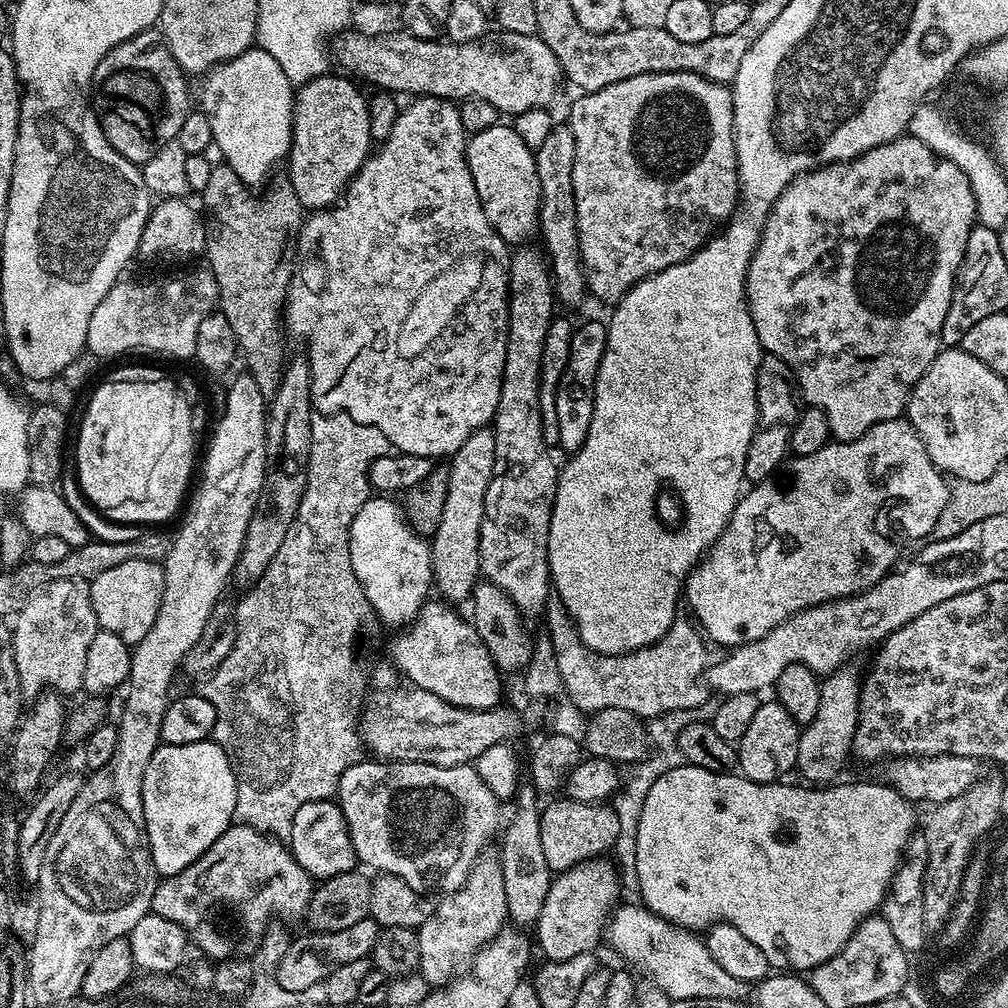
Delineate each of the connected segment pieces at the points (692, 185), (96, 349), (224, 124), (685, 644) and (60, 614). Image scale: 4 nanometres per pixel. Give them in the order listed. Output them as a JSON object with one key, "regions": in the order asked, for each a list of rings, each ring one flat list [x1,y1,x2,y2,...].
{"regions":[[[643,72,634,78,622,78,622,82,614,82,610,86,602,86,602,90,594,90,577,95,577,100,572,104,572,113,566,119,566,124,571,128,574,134,574,168,573,168,573,190,574,190,574,206,577,208,577,246,580,251,580,263,583,264,584,278,586,288,589,293,592,292,600,300,615,305,627,292,633,291,643,282,647,276,656,276,659,272,667,273,669,270,675,269,678,262,682,262,686,258,690,258,693,254,707,244,713,236,717,235,719,229,723,228,732,218,733,212,736,211,740,202,740,175,738,174,738,158,736,157,736,147,734,146,734,110,732,109,732,89,729,85,719,84,713,80,707,80,704,76,699,76,697,72]],[[211,270,184,272,181,276,168,276,165,280,128,280,121,278,98,302,90,317,90,330,86,330,86,348,97,358,124,356,127,352,157,352,160,356,173,356,176,360,195,357,198,326,217,307,220,291]],[[259,46,248,48,238,58,218,64,203,77,204,89,200,92,199,107,210,118,210,130,215,151,220,151,223,163,232,168,238,178,249,186,261,186,269,183,276,163,287,161,292,148,292,106,294,103,294,86,286,78,282,66,266,54]],[[554,590,548,593,542,620,553,639,563,695,571,700,572,707,585,714,617,708,630,710,641,718,651,718,674,710,697,708,710,698,709,689,702,686,702,677,710,665,709,645,695,623,687,624,684,618,677,618,663,638,649,648,627,652,625,656,604,656,590,652,583,644,562,598]],[[59,580,50,582,28,599,26,607,14,620,12,645,14,646,14,662,18,666,20,690,25,697,36,698,45,690,57,693,77,692,82,689,82,670,86,667,86,646,94,639,98,631,96,615,90,602,89,581]]]}

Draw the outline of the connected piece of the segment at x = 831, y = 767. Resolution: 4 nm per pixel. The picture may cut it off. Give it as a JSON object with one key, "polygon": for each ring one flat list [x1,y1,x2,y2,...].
{"polygon":[[841,666,835,672,825,675,820,686,818,714,814,722,803,725,798,742,796,768,812,786,828,786,837,779,844,768,848,756,853,755,854,730,858,726,858,706,860,705,861,673,851,666]]}

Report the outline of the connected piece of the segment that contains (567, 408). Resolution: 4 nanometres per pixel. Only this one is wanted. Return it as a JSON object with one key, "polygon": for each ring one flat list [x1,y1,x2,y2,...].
{"polygon":[[602,319,588,320,585,324,577,323,570,342,570,358,566,362,566,370,556,387,556,413,558,414,558,445,565,448,565,453,576,452,586,442,586,434,590,434,590,418,594,418,594,398,596,397,596,379,602,362,602,354,608,345,608,326]]}

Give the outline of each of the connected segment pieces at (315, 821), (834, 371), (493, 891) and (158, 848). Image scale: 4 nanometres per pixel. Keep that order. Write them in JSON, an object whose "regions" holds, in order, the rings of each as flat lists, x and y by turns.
{"regions":[[[335,799,306,802,306,806,299,808,292,819,290,851,298,866,320,882,329,880,334,874,351,872,358,864,346,818]],[[911,134,894,138,882,146,874,146,870,150,863,152,861,156,856,156,852,160,845,160,842,164,825,164,824,167,816,168,813,172,804,172,794,182,790,182,786,186,786,190,782,190,782,194,774,202,774,206,768,212,768,217,764,220,764,228,760,231,760,241,756,247,756,253,750,258,748,271,743,273,746,278,748,309,750,310,752,321,754,322,754,330,758,334,758,342,760,343,761,349,769,356,782,358,786,362,786,366,790,366,790,370,796,376,796,385,800,387,801,397,803,397,811,407,821,408,826,414,832,436,835,437,837,441,856,440,862,434,866,434,866,430,870,430,875,424,897,419,897,417,907,409,908,398,912,395,912,387,920,381,922,374,926,374,930,362,934,362,936,355,942,351,942,345,940,343,942,322,946,322,946,310,950,310,952,287,954,286,956,271,959,270,960,263,962,262,962,254,966,250,966,238,970,238,970,234,976,223,976,199,974,198,974,192,970,190,968,179,962,174,962,170,958,170,958,166,954,166,954,162,942,158,937,152,930,150,930,146,926,146,926,142,914,138]],[[495,855,487,856,477,859,472,873,460,889,443,897,444,901,436,908,436,916,425,915,416,929,420,959,418,974,430,986,443,986,461,975,477,952,506,926,509,917,502,866]],[[209,738,186,746,161,743,154,750,150,766,146,766,146,774,142,778,142,810,157,877,178,874,186,870,190,862,202,858,222,833,232,827,236,815,236,779,226,754,215,740]]]}

